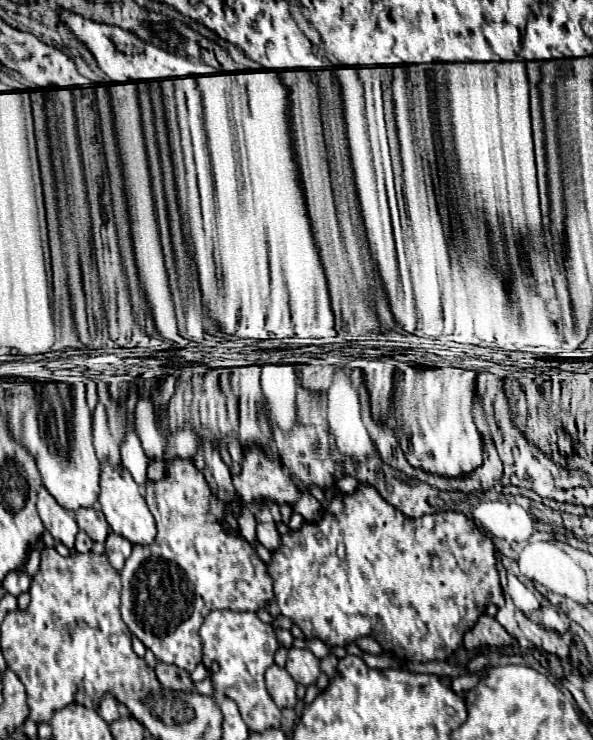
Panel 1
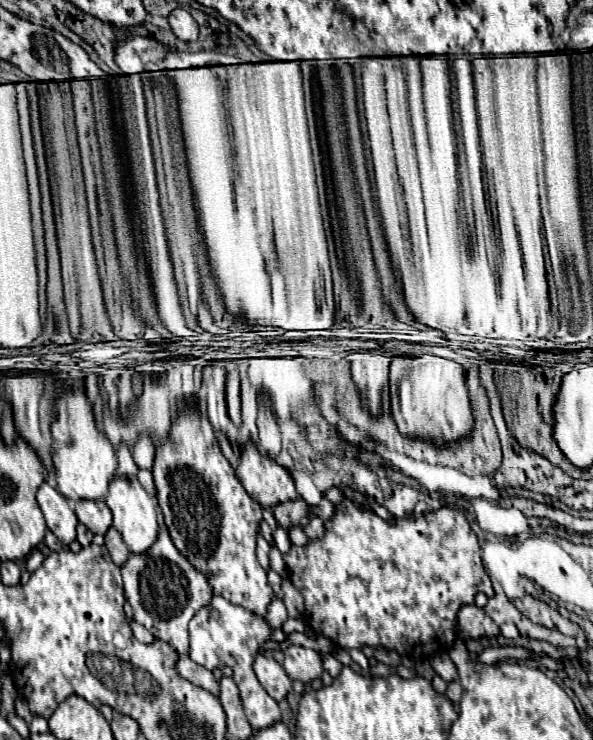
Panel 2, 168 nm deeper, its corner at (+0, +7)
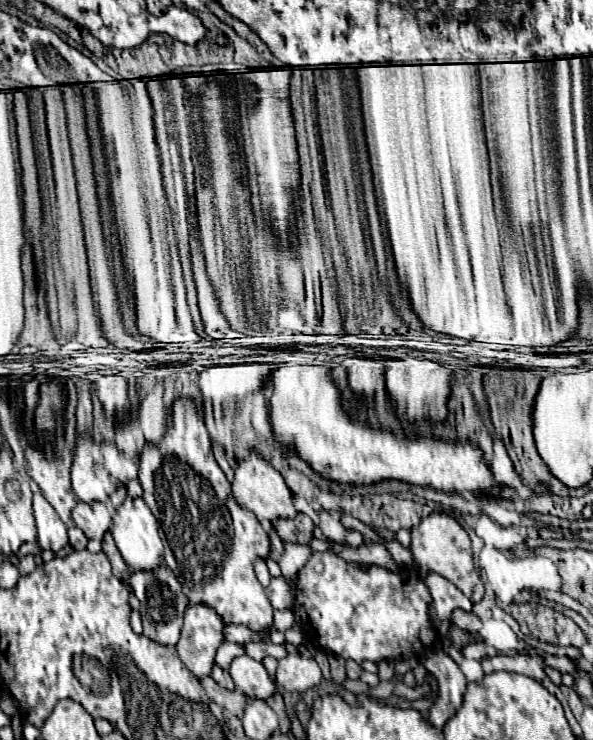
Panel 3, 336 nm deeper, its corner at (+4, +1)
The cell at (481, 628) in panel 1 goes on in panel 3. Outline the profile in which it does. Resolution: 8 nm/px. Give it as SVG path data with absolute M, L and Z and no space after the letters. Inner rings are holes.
M454 609L452 611L452 623L456 627L460 627L462 631L472 633L472 635L476 635L482 629L482 621L474 613L466 613L462 609Z

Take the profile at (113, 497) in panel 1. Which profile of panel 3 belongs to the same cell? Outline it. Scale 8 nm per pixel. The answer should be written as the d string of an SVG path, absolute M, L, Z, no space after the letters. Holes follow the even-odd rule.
M128 497L114 511L110 533L130 569L134 569L134 571L136 569L156 569L156 565L162 563L162 539L158 535L158 521L142 497L136 497L136 499Z

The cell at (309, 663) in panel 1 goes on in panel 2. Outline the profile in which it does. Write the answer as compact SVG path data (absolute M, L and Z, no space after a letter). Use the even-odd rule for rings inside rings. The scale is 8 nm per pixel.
M290 645L284 651L284 671L288 673L290 679L298 679L302 683L310 683L320 677L322 669L322 659L314 649L306 649L300 645Z

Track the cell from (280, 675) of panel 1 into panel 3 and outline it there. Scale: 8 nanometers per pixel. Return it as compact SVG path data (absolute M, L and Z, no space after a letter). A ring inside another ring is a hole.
M248 655L236 657L232 661L230 675L232 675L236 687L250 697L268 699L278 691L274 679L268 675L266 667Z

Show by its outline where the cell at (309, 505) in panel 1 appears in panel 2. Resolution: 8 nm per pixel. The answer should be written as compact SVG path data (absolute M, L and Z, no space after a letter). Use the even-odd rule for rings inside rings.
M324 499L318 507L310 507L310 511L312 511L312 517L318 515L318 517L322 517L324 521L328 521L328 519L334 515L336 507L334 507L334 503L330 503L328 499Z

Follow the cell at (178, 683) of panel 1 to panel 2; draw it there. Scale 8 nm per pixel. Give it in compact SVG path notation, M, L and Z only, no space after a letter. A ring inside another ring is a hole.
M180 657L178 663L176 663L176 669L178 669L178 673L180 673L182 677L186 677L188 681L192 681L194 685L210 691L212 695L220 695L220 685L218 685L218 681L214 679L212 671L200 667L198 663L192 663L190 657Z

